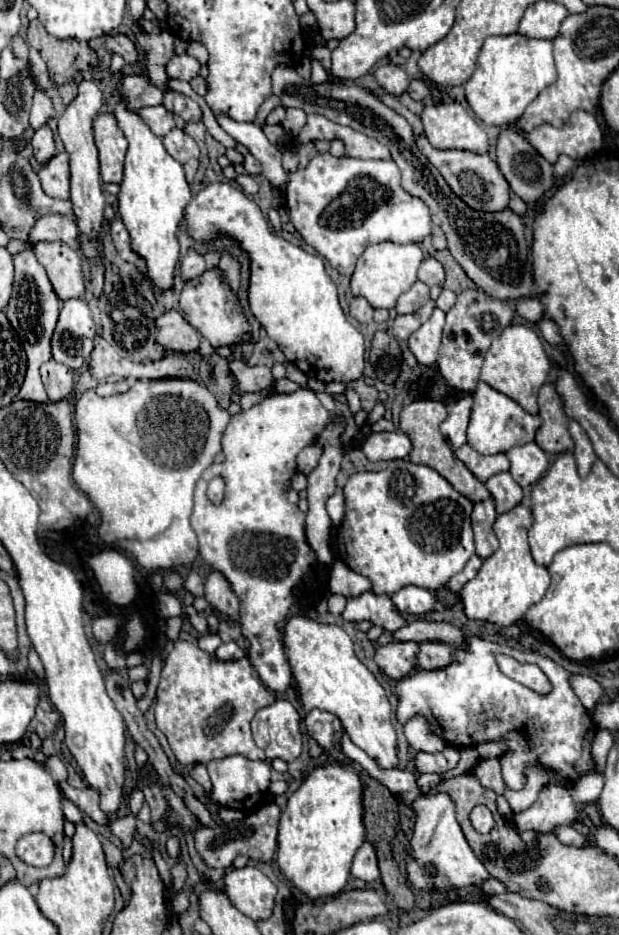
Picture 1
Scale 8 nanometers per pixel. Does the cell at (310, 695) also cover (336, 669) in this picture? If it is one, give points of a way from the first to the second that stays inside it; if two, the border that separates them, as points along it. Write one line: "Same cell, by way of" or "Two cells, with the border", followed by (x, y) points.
Same cell, by way of (312, 699), (322, 665)

